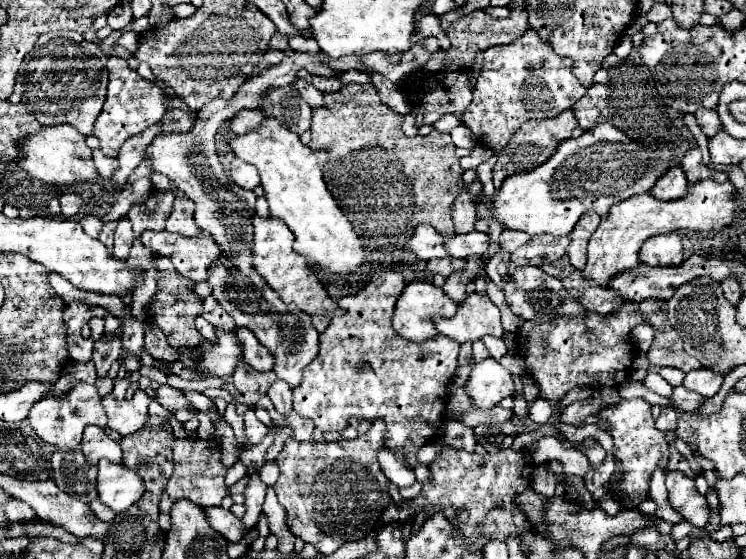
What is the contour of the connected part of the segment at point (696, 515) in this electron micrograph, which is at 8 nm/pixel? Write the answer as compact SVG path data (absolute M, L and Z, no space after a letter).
M666 472L666 490L670 506L676 508L686 522L696 528L704 528L708 522L710 506L706 498L696 490L694 480L684 476L682 472Z

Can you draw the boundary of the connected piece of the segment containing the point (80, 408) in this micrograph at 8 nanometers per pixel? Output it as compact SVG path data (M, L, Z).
M76 382L72 392L68 394L68 398L50 396L50 398L36 402L28 414L28 424L44 442L58 446L60 450L76 450L82 442L84 428L90 424L105 428L107 417L102 404L100 404L100 394L98 394L96 386L86 384L86 382Z

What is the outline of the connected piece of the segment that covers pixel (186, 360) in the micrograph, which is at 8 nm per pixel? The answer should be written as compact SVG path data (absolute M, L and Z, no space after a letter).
M216 330L216 334L218 334L218 344L210 344L204 340L204 344L198 346L204 350L204 360L198 366L190 360L192 350L180 354L180 362L186 364L188 368L202 372L204 376L230 378L232 370L236 368L236 362L240 362L240 358L242 358L240 342L238 342L236 334L224 334L224 330Z

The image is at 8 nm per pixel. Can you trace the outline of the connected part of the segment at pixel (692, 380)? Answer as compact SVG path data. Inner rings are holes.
M700 368L700 370L688 372L688 374L684 376L682 386L684 386L686 390L692 390L692 392L704 396L704 398L710 398L710 396L714 396L714 394L720 390L722 380L724 380L724 378L722 378L720 374L712 374L710 370Z

